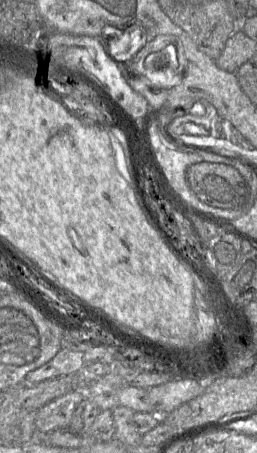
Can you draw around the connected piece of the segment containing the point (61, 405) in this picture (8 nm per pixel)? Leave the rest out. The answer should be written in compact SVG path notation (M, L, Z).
M71 391L48 402L37 411L36 430L39 433L46 433L69 427L75 409L84 398L84 391Z

